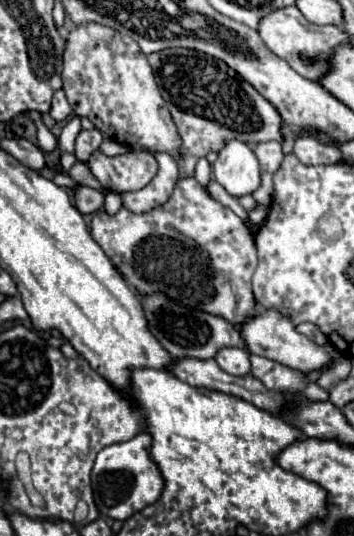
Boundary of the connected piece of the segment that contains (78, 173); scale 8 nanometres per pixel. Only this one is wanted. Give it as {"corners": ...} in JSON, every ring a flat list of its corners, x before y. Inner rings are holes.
{"corners":[[77,160,69,172,64,172,61,167,57,167,55,171,62,172,72,177,80,184,87,185,91,188,102,191,103,193,108,192,108,190,105,190,99,181,92,175,87,163,82,161]]}

